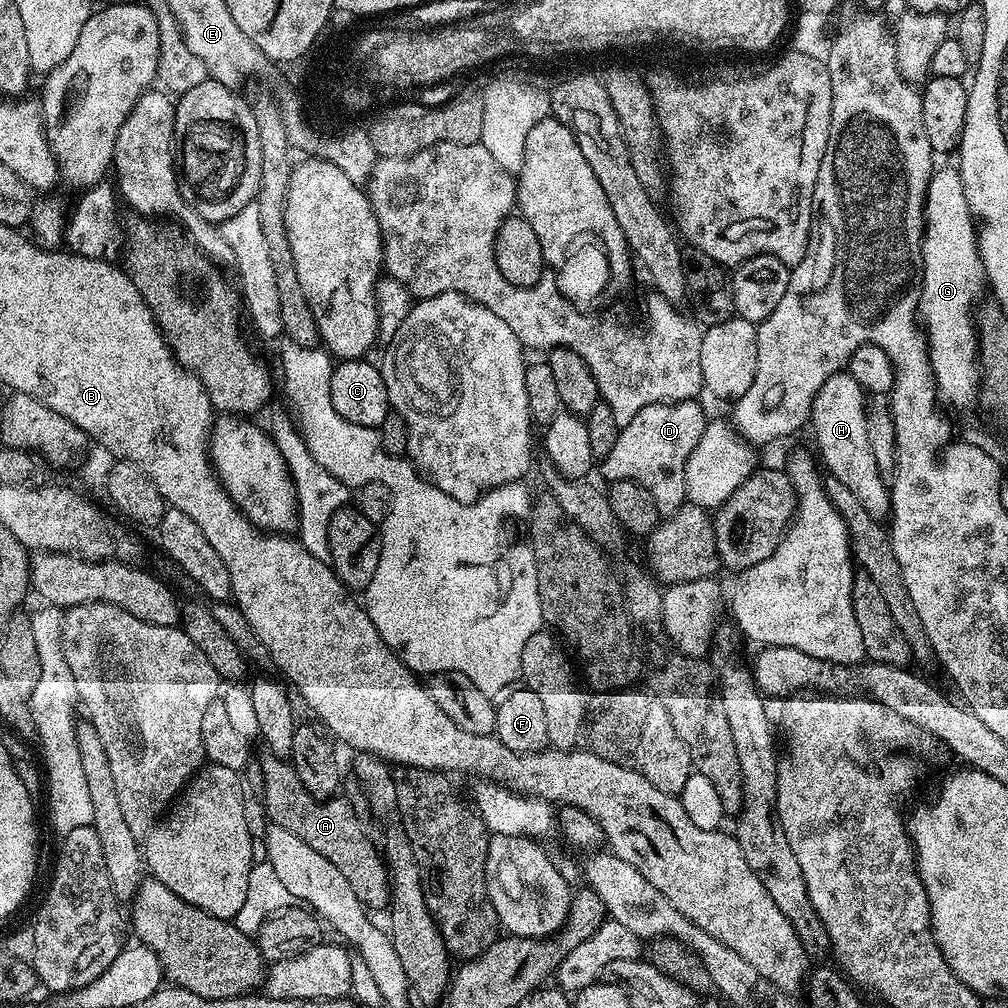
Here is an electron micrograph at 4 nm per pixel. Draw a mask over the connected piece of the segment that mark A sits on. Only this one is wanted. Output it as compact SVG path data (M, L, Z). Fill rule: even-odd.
M271 754L265 757L265 760L259 761L259 765L262 774L264 808L268 811L268 820L302 838L307 846L338 867L339 873L350 882L351 889L364 908L387 909L389 907L388 868L378 855L377 849L375 852L364 841L364 828L356 821L351 806L346 801L340 800L341 798L314 799L302 786L296 769L291 763Z

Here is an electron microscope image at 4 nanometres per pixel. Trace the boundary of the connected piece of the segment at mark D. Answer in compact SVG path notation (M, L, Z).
M676 400L672 404L655 404L654 406L642 406L630 422L623 425L617 434L617 441L611 447L610 454L601 459L598 464L598 472L605 476L605 481L629 480L654 498L654 506L660 511L661 517L672 516L686 503L684 494L684 467L698 442L702 438L702 430L706 423L704 408L696 400Z

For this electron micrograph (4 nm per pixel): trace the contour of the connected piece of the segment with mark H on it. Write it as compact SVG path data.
M847 370L834 373L812 400L810 429L816 435L816 444L820 447L818 456L827 475L838 478L838 482L866 506L866 514L883 521L890 512L890 488L882 478L874 450L870 448L870 434L866 434L868 408L864 399L864 389L854 382Z

